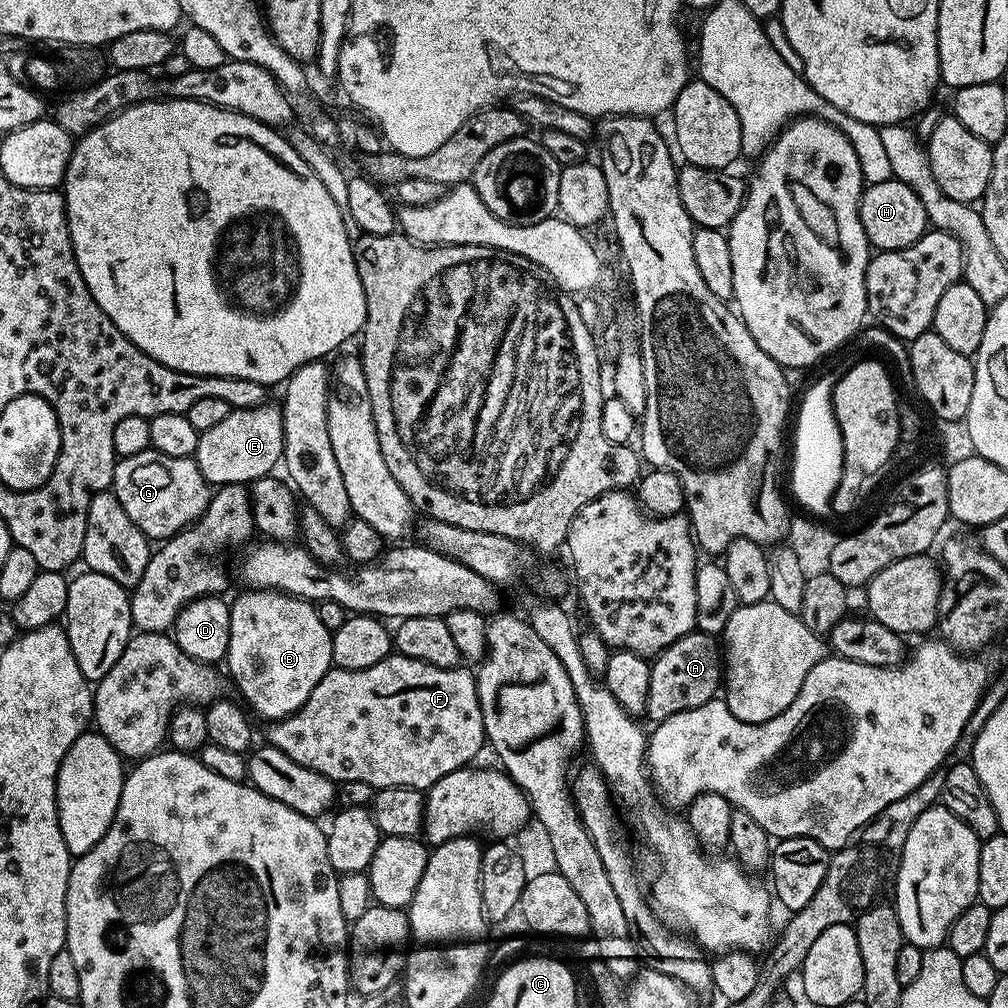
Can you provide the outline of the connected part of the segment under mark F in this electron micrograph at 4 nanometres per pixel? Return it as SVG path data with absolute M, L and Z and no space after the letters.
M393 654L374 666L366 666L366 670L342 670L331 667L328 673L310 690L310 698L306 698L304 705L294 714L283 716L280 720L273 720L267 725L267 743L273 748L282 750L286 758L294 758L298 766L306 766L333 782L353 780L354 782L368 782L374 789L389 788L390 786L406 786L407 788L430 789L440 778L456 771L459 768L467 768L473 763L472 760L480 752L480 747L485 747L484 723L482 722L482 706L478 702L478 690L476 678L471 671L467 672L464 666L455 668L443 668L442 666L430 666L430 662L422 662L413 656Z

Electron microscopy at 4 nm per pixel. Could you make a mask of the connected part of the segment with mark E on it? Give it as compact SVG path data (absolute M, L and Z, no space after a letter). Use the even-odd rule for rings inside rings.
M265 402L253 408L234 408L218 426L200 433L200 441L196 447L195 462L198 470L208 479L209 485L222 484L251 485L252 481L260 480L273 471L272 468L281 463L284 454L284 419L277 405Z

